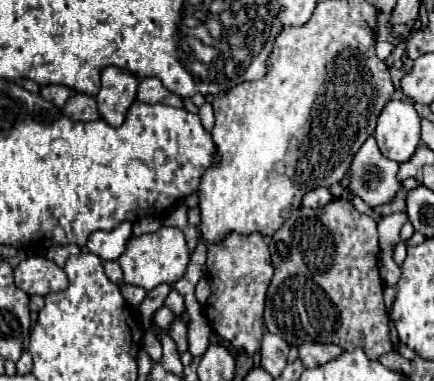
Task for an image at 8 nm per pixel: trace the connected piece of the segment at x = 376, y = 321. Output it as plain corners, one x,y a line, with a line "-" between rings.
333,199
321,209
299,207
275,231
269,251
275,275
267,289
265,325
271,333
297,347
303,343
335,343
343,351
361,347
369,359
379,359
393,351
379,277
379,235
371,217
359,213
347,199

